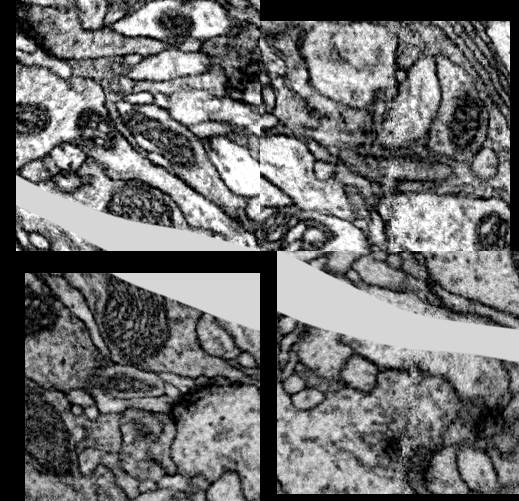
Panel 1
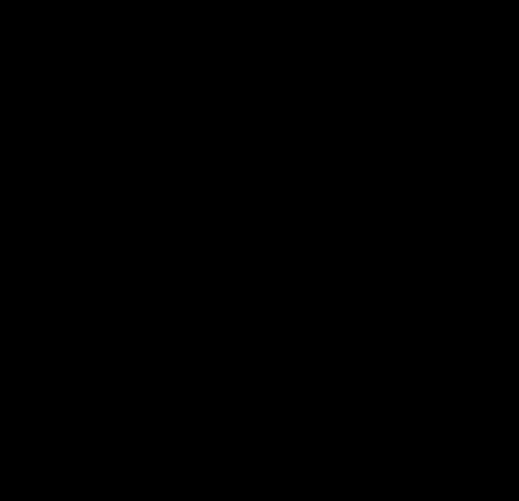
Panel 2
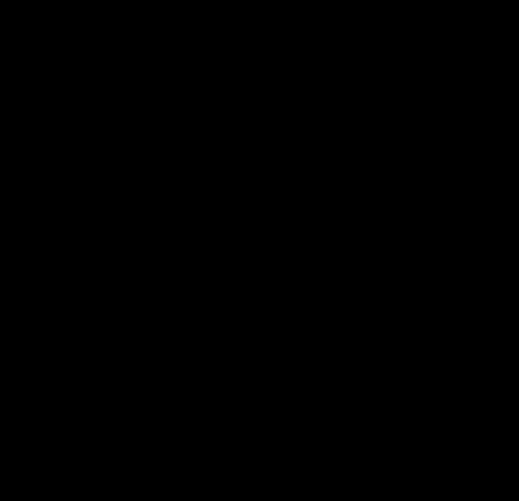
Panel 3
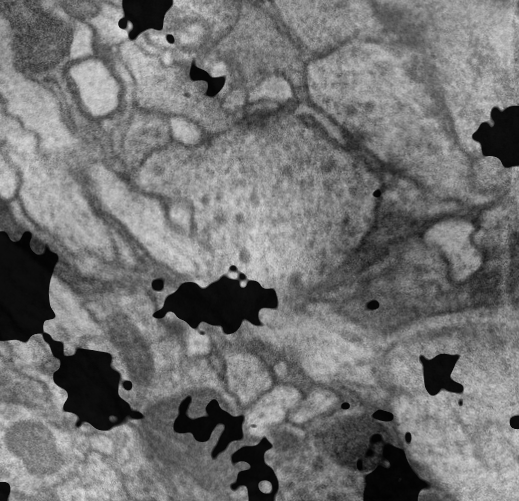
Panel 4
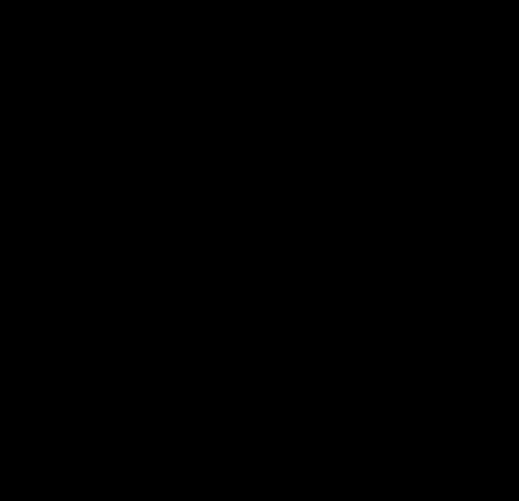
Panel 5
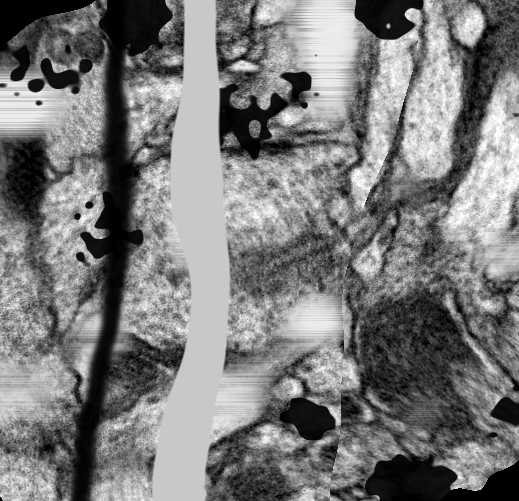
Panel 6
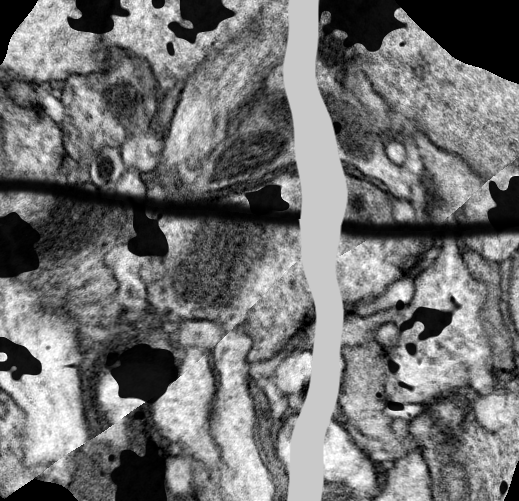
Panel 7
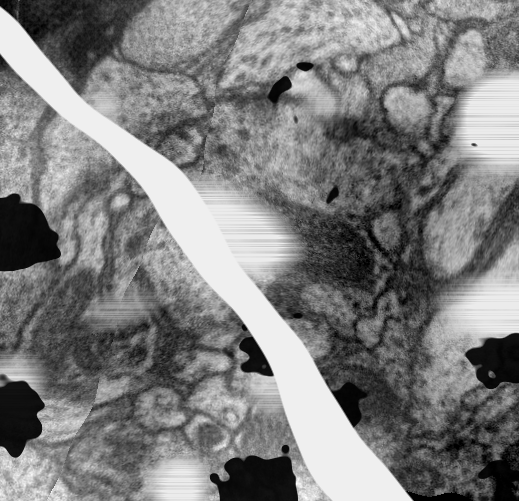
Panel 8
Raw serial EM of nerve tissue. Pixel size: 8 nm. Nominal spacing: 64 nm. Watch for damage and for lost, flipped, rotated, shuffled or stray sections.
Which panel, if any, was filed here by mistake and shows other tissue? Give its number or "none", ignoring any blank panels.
1

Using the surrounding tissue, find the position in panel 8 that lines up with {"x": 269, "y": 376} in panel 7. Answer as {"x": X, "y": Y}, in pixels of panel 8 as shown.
{"x": 424, "y": 127}

